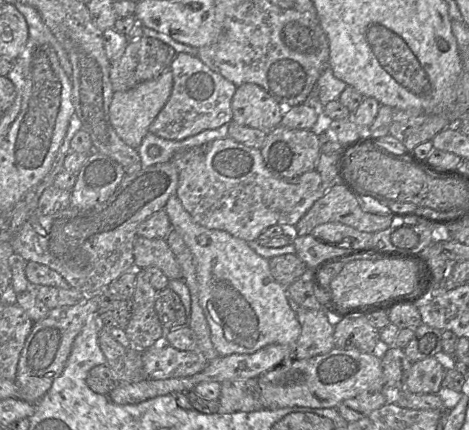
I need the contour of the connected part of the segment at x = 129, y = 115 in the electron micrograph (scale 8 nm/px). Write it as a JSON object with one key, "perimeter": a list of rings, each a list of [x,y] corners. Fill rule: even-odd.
{"perimeter":[[[170,69],[164,70],[156,79],[142,82],[127,91],[116,91],[109,107],[110,121],[117,135],[130,147],[137,150],[149,132],[149,126],[170,97],[173,76]]]}

